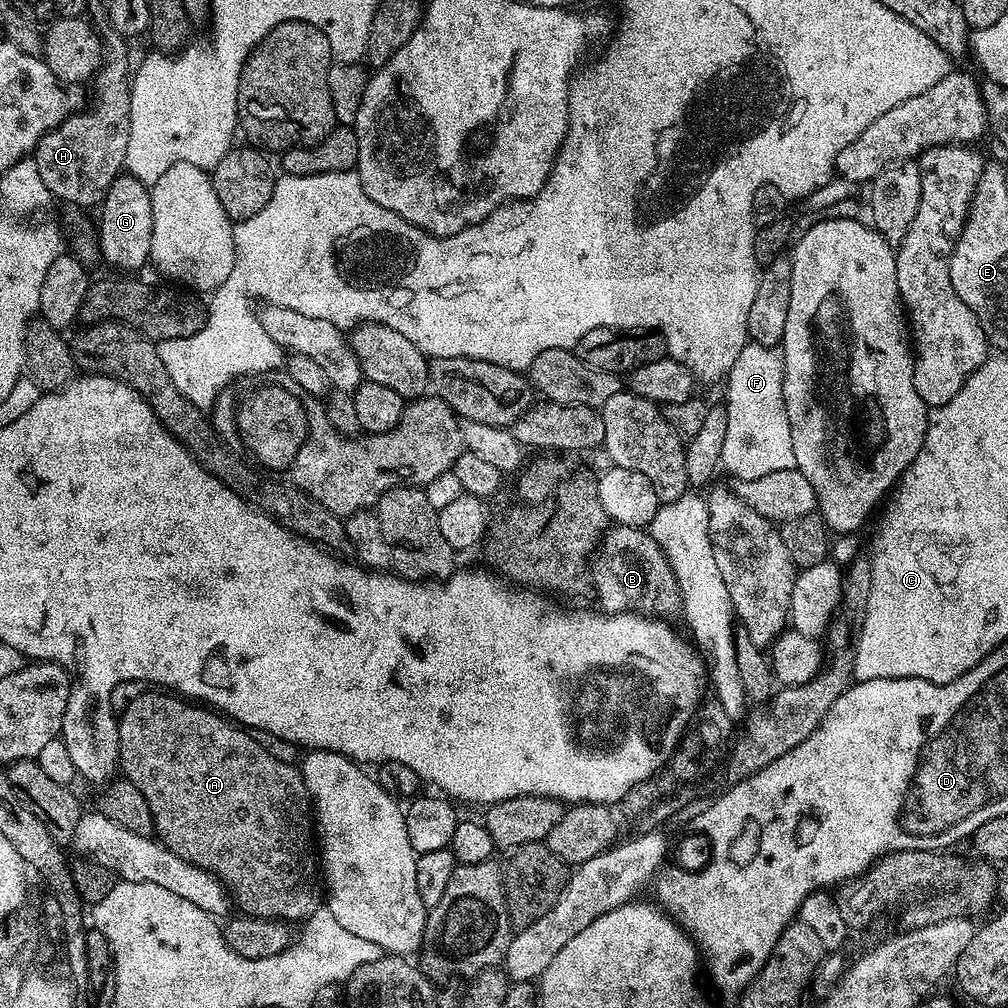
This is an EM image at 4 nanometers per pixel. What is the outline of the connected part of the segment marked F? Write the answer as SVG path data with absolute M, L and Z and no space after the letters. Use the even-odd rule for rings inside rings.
M749 341L728 371L725 386L727 424L721 463L734 468L733 477L739 480L757 480L777 470L795 468L785 404L783 353Z

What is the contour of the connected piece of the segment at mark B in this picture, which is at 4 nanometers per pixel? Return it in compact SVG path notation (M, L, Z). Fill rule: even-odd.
M625 524L609 527L591 557L590 580L591 576L590 588L594 593L594 600L597 600L600 603L597 605L609 614L635 612L653 618L672 618L675 612L677 615L681 611L679 586L675 580L674 570L671 569L666 554L659 548L658 542L654 540L648 530L631 528Z

